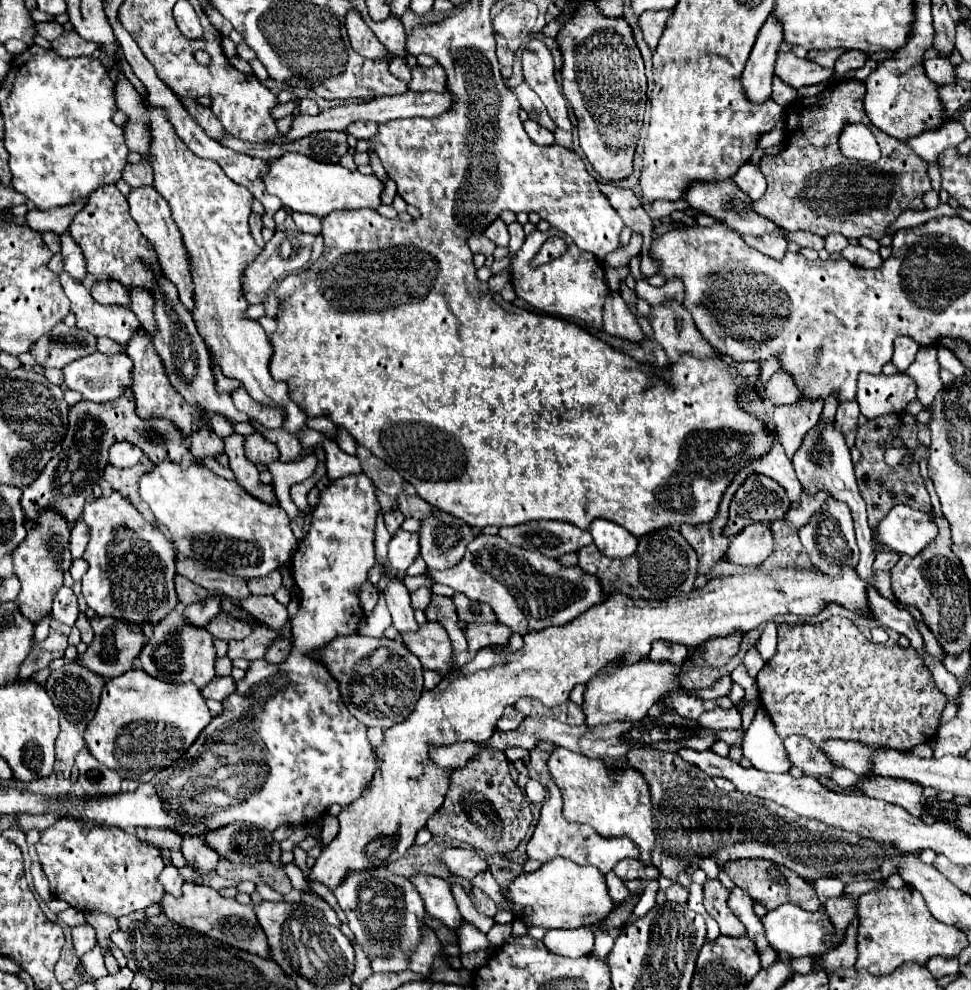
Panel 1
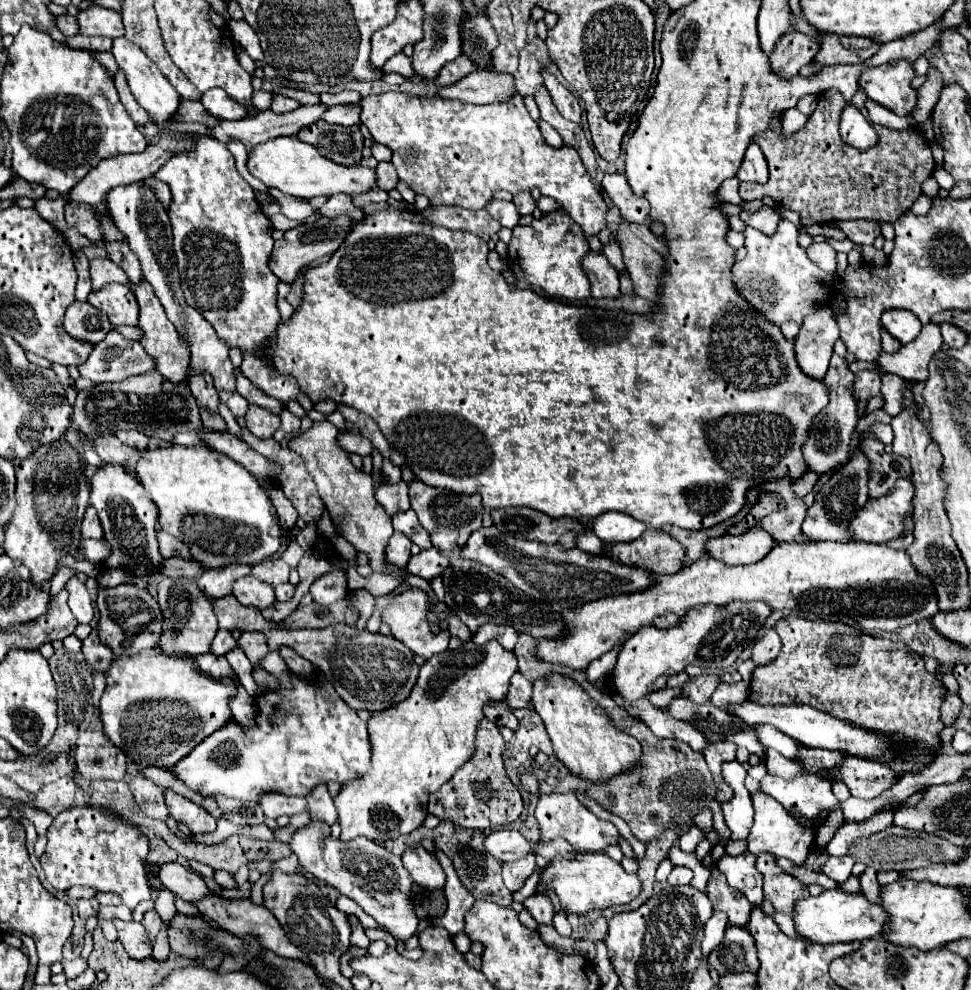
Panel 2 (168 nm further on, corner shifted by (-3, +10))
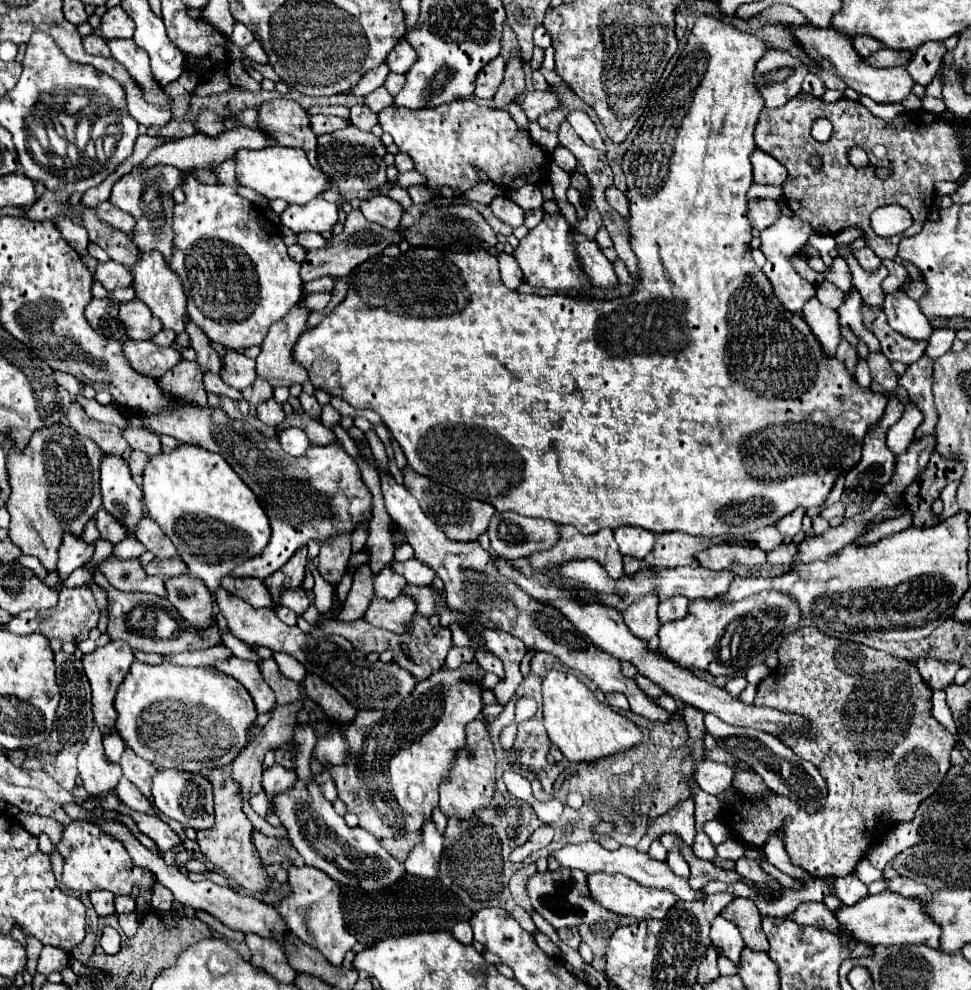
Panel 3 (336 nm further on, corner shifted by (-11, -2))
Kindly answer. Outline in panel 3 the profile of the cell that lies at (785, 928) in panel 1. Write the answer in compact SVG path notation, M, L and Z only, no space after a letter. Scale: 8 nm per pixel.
M883 892L877 896L865 896L853 906L841 906L835 910L835 918L839 922L839 932L853 938L855 942L863 942L869 946L893 946L893 944L927 944L931 948L939 948L939 926L933 920L927 920L921 910L919 900L903 900L895 896L895 892Z

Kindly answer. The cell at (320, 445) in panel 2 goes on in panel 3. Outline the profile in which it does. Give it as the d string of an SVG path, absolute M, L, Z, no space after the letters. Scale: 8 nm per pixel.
M293 414L291 418L285 418L283 426L285 428L291 428L291 426L301 428L309 436L311 444L315 444L315 446L329 446L329 444L337 442L337 436L333 434L333 430L325 428L317 420L311 420L307 414Z

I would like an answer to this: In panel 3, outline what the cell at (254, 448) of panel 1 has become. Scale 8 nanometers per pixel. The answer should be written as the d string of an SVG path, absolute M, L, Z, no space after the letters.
M271 398L267 402L263 402L259 408L257 408L257 418L267 424L267 426L273 426L277 428L283 420L285 420L285 414L283 414L283 408Z

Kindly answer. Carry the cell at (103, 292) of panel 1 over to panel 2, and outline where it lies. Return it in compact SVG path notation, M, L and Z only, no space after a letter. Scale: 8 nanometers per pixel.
M93 258L89 262L91 266L91 282L93 282L93 290L103 288L105 284L111 282L119 282L119 284L129 284L127 274L109 258Z

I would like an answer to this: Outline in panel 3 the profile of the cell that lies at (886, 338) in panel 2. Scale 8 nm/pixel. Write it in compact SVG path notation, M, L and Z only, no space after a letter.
M873 308L873 312L875 312L873 334L881 342L881 350L887 356L887 360L889 362L903 362L905 366L911 366L913 362L917 362L923 356L923 348L927 346L927 342L909 340L909 338L901 336L899 332L895 332L887 324L883 308Z

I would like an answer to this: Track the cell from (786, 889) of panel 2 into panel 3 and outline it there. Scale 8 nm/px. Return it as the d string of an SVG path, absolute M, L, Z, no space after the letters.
M803 902L787 918L801 926L813 926L813 928L837 934L835 916L831 916L831 910L827 910L827 906L823 902Z

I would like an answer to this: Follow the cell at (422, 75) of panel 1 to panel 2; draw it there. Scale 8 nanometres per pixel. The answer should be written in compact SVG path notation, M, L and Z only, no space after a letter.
M459 56L457 60L453 60L453 62L449 62L449 64L443 66L443 70L439 72L439 76L437 76L437 80L435 80L433 84L437 84L437 86L455 84L455 82L459 82L463 76L467 76L467 74L471 74L471 72L475 72L475 70L477 70L477 68L475 68L475 62L473 62L469 56Z

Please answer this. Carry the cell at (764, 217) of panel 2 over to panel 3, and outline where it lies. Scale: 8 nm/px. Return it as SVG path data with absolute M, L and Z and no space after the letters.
M749 200L749 220L753 228L763 230L779 220L781 210L775 200Z

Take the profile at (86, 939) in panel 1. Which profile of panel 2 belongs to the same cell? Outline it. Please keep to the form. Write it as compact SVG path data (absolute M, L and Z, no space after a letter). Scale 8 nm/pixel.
M89 898L89 900L77 900L77 910L79 910L79 916L81 916L83 922L85 922L91 914L99 912L99 902L97 902L95 898Z

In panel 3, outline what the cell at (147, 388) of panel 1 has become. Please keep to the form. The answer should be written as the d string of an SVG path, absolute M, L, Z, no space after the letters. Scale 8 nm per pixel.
M155 252L141 254L139 256L139 264L135 264L135 268L131 270L131 274L133 274L133 288L135 288L137 298L141 298L149 306L151 314L161 320L163 328L175 332L175 342L181 348L191 348L189 336L185 332L187 300L183 296L183 286L179 284L179 278L175 276L175 272L171 268L167 268L167 264L163 264L163 256L155 254Z

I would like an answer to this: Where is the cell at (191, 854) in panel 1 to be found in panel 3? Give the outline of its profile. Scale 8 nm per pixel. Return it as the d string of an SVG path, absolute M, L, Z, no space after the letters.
M161 770L153 778L153 804L161 814L171 820L181 822L183 826L195 830L213 828L213 796L211 784L207 784L203 772L181 772L181 770Z

